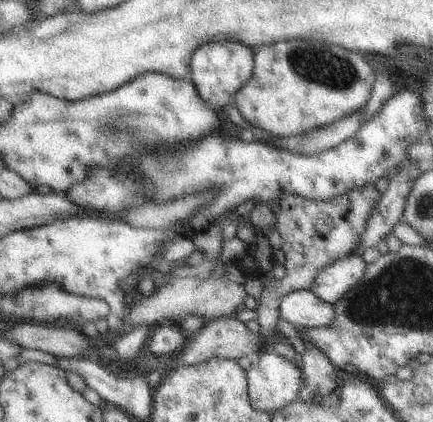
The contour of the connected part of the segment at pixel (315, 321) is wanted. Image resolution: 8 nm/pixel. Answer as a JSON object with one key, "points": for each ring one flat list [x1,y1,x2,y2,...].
{"points":[[312,290,295,291,286,295,278,309,279,317,293,323,297,329,303,327,324,327,336,321,334,307,322,301]]}

